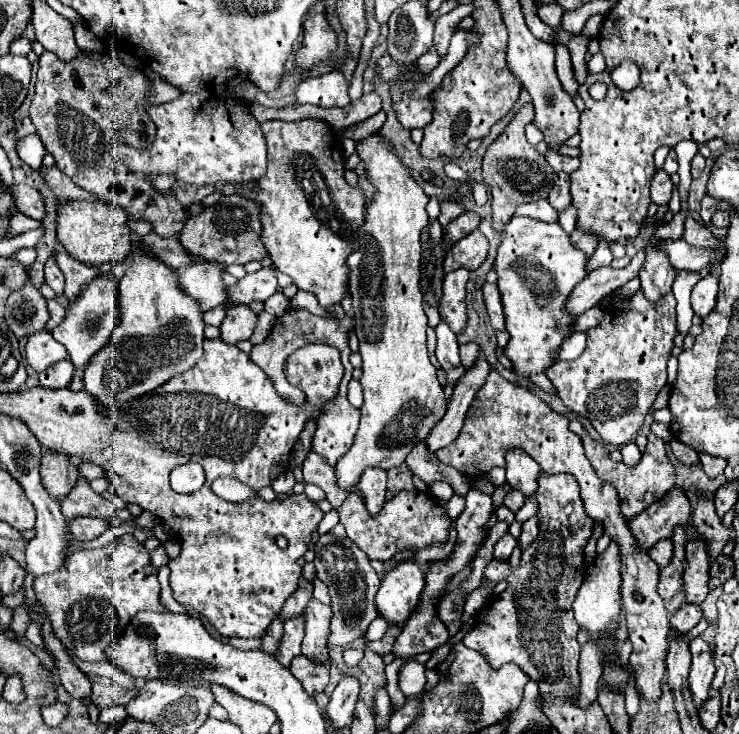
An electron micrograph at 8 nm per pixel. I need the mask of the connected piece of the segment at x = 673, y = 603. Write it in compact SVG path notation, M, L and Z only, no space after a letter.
M680 589L672 600L666 604L666 610L669 617L673 616L676 611L684 604L686 592L684 589Z

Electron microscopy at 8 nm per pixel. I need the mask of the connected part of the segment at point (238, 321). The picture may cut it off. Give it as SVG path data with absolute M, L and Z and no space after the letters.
M234 306L228 310L222 326L220 326L220 338L228 344L236 344L240 340L248 340L256 328L258 314L250 306Z

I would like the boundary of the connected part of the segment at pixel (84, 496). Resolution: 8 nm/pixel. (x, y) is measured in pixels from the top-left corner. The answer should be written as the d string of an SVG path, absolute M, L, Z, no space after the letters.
M86 478L78 480L78 484L64 498L64 502L60 502L60 506L62 506L62 514L66 518L78 518L78 516L110 518L116 514L116 510L112 508L112 502L108 502L100 494L92 492Z

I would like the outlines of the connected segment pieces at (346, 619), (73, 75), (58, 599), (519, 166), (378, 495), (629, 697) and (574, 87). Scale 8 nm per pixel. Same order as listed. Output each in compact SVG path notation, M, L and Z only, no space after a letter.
M332 534L320 536L320 540L314 544L316 550L316 576L320 582L324 582L332 596L332 632L328 638L328 646L346 646L354 638L360 638L368 624L378 616L374 596L380 586L380 578L370 566L368 556L350 540L350 538L336 538Z
M44 50L44 54L40 56L40 68L38 68L38 80L36 80L36 94L30 106L30 118L38 128L38 136L44 142L46 150L54 156L56 166L72 178L72 182L76 182L80 188L94 192L106 200L112 200L116 204L120 204L124 210L128 210L130 214L134 214L136 218L144 218L150 220L154 226L154 232L158 236L170 238L170 236L178 236L182 226L184 226L184 218L186 218L186 210L182 208L182 204L174 198L172 190L168 194L158 194L152 186L152 182L148 180L148 176L144 174L136 174L130 172L122 162L116 160L116 156L112 154L112 142L114 136L118 136L118 132L126 132L126 128L130 130L140 130L142 122L150 122L148 116L148 100L146 100L146 88L148 88L148 78L144 72L140 72L138 68L128 68L122 62L118 62L114 56L106 54L106 52L86 52L80 50L78 56L74 60L60 60L56 58L56 54Z
M132 534L114 538L108 546L102 548L78 550L70 554L68 562L60 570L56 570L56 574L42 574L34 580L34 592L44 610L48 612L56 636L64 642L68 650L74 652L78 660L86 662L108 662L108 646L116 644L116 640L120 638L126 624L132 620L136 612L166 610L160 602L158 570L150 564L150 552Z
M524 104L506 130L492 142L492 146L484 154L482 162L482 178L492 196L492 228L496 232L504 230L504 226L514 216L516 208L524 202L536 202L540 198L548 198L548 190L552 190L552 174L554 170L544 160L544 156L528 144L524 136L524 126L534 120L534 106Z
M376 468L376 470L366 470L360 478L358 488L366 494L366 508L370 516L378 516L378 512L384 506L384 494L386 494L386 472Z
M630 678L628 684L626 684L624 696L626 696L626 712L628 712L630 718L634 718L636 712L638 712L638 708L640 708L640 696L638 696L638 692L636 692L636 688L634 688L634 680L632 680L632 678Z
M556 44L556 72L558 72L558 78L564 86L564 90L570 94L570 96L576 96L578 94L578 82L574 78L574 70L572 70L572 62L570 62L570 52L564 44Z

